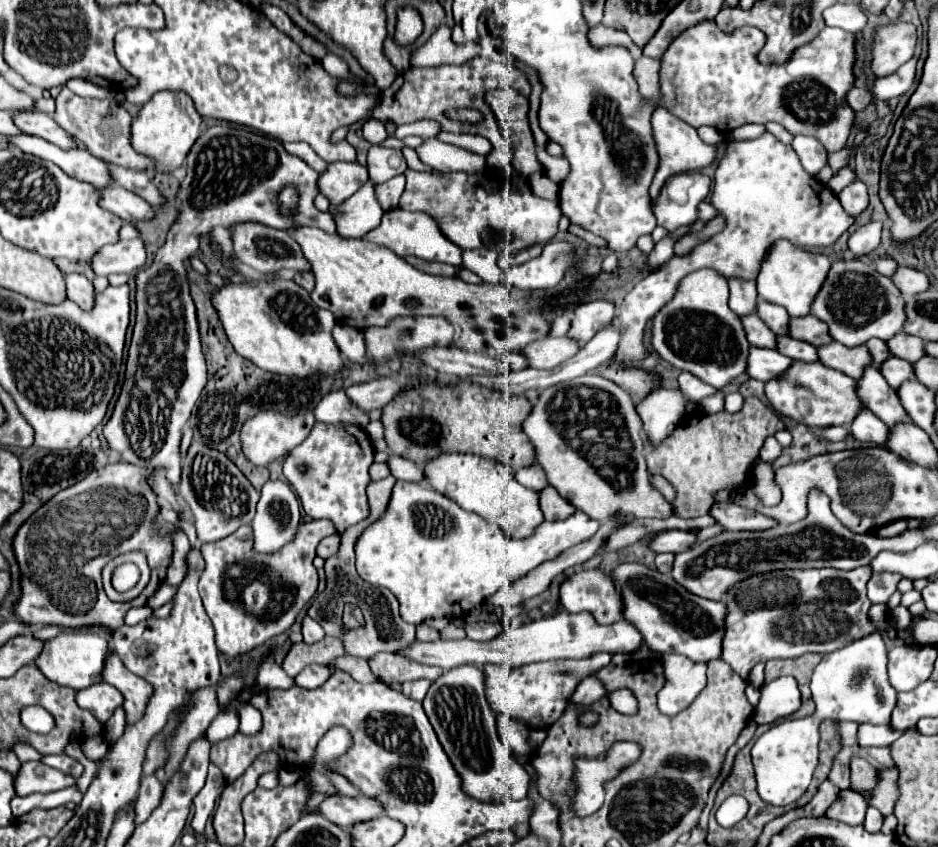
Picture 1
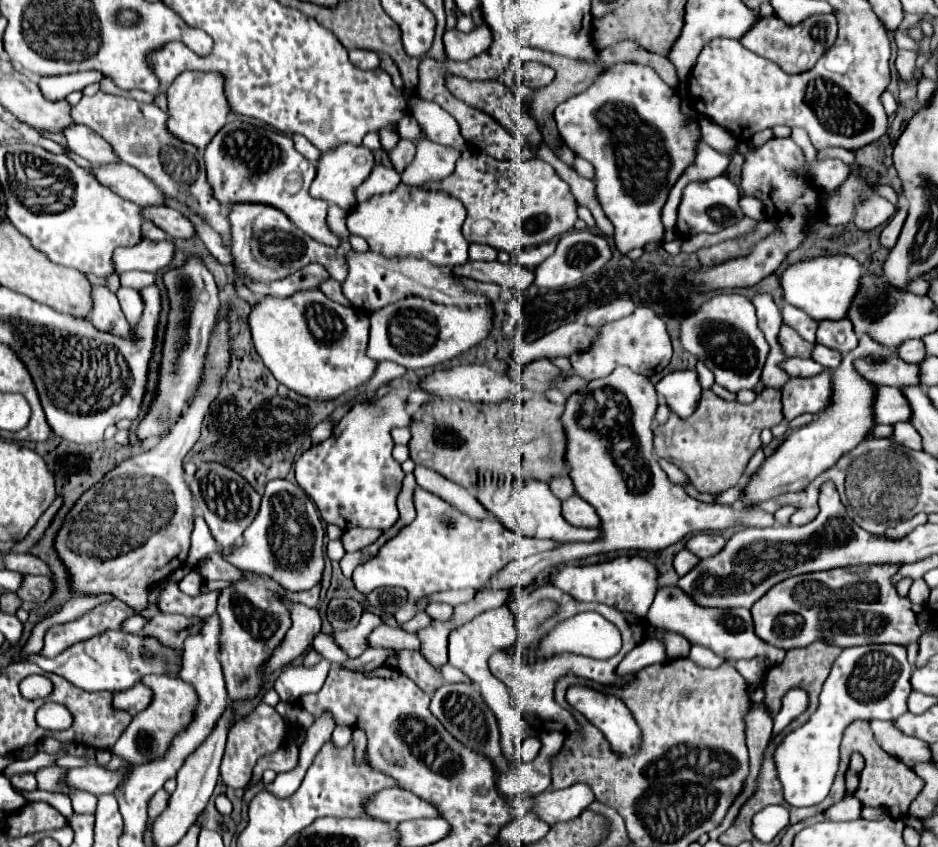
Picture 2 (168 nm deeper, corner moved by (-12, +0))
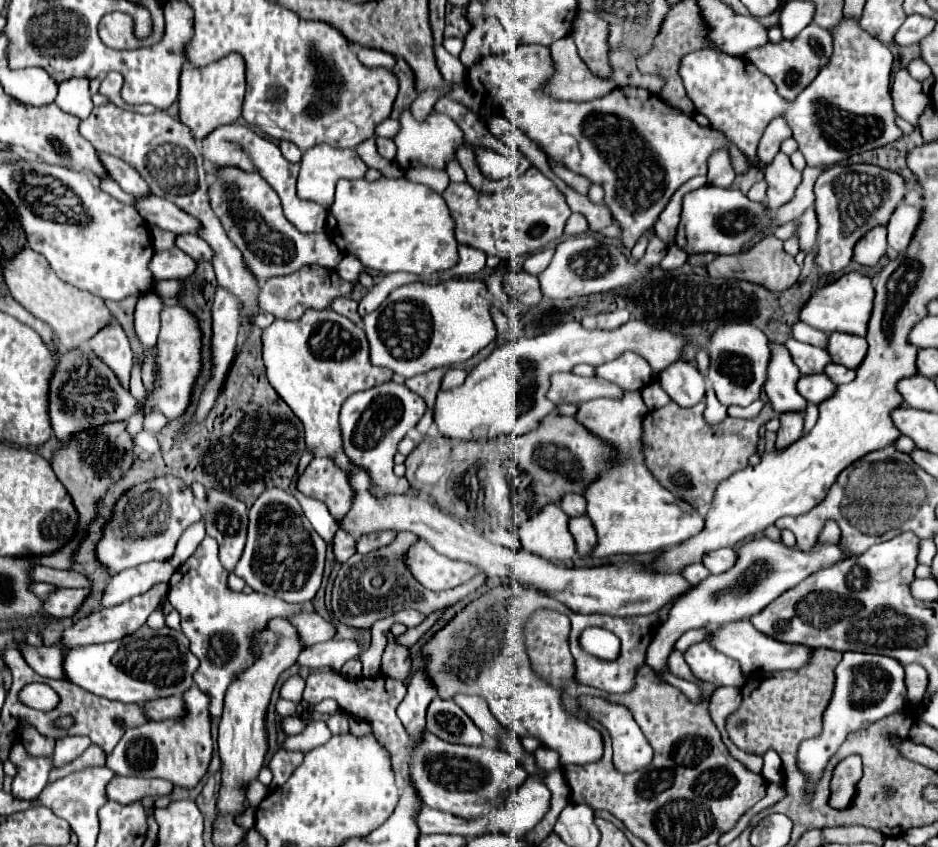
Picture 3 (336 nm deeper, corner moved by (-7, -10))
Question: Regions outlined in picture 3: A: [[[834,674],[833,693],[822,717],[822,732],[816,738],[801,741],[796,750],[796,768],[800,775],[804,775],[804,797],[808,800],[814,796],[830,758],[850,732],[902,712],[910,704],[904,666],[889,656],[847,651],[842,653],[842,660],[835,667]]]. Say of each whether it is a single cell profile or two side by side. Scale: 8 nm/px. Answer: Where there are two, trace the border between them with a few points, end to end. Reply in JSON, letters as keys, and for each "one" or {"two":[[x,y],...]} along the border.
{"A":"one"}

